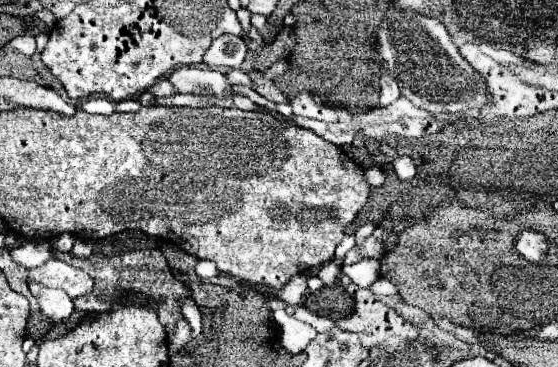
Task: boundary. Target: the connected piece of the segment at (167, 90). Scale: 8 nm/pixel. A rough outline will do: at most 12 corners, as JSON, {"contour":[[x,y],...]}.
{"contour":[[167,77],[153,85],[151,93],[157,97],[173,97],[173,89]]}

